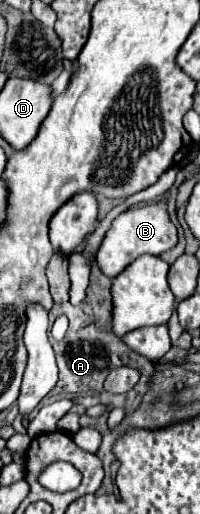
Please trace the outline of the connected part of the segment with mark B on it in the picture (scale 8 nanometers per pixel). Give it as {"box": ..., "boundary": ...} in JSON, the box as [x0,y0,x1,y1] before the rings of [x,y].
{"box":[95,201,177,279],"boundary":[[[159,201],[153,205],[143,205],[143,207],[123,211],[119,217],[115,217],[109,231],[105,233],[105,239],[97,251],[95,261],[101,269],[101,273],[105,273],[107,277],[113,279],[127,265],[131,265],[137,257],[141,257],[141,255],[155,255],[157,257],[157,255],[173,249],[175,245],[177,245],[177,229],[167,217],[165,203]]]}

